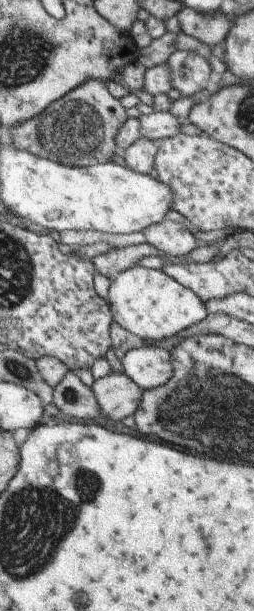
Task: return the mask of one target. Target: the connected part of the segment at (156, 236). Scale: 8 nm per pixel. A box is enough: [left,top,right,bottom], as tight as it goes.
[143,219,198,259]

